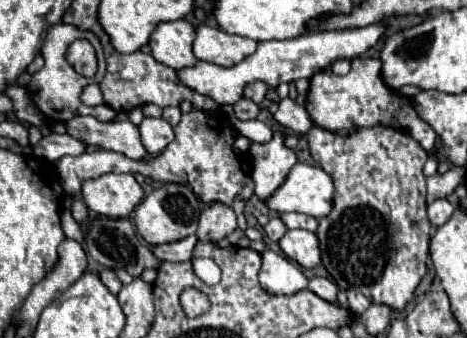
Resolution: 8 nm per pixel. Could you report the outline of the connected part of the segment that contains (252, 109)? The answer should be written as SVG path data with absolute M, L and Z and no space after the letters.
M242 97L236 105L234 105L234 113L238 119L256 119L260 113L260 107L254 101L246 101L246 97Z

